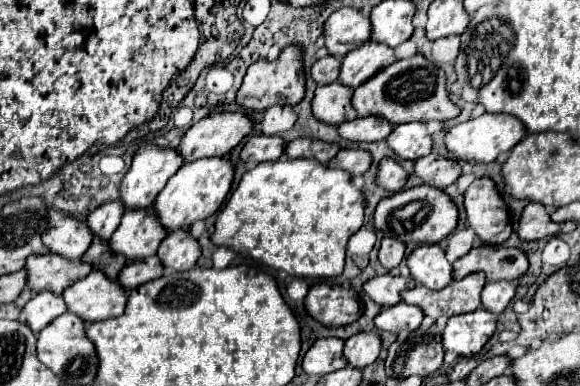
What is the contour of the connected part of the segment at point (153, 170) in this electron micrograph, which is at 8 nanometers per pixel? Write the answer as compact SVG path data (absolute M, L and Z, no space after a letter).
M142 146L132 160L130 170L120 184L120 202L126 210L148 208L156 194L166 186L172 174L182 166L182 158L174 148Z

